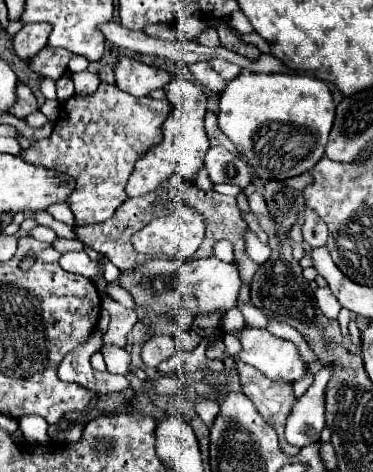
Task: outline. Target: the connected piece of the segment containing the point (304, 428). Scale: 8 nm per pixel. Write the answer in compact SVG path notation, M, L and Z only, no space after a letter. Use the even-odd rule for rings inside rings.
M322 366L316 372L314 384L294 402L294 408L286 420L286 440L292 446L304 448L312 442L320 442L320 432L324 428L324 392L330 376L332 366Z

